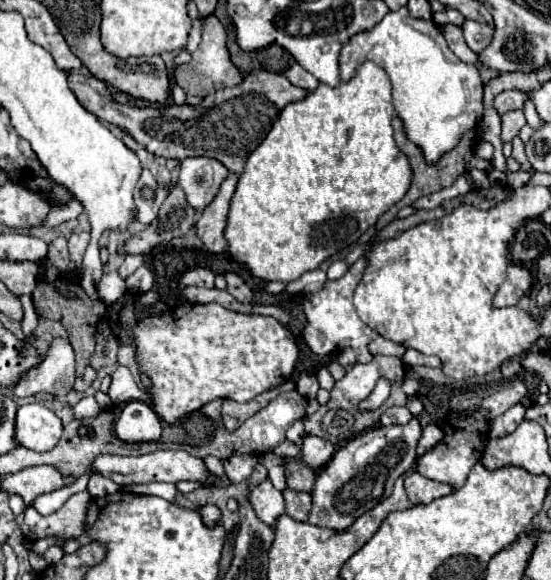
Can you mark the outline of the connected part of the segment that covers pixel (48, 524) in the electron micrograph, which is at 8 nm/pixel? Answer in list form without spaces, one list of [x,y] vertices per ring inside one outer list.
[[[74,493],[62,509],[56,513],[44,517],[40,515],[32,505],[26,507],[24,511],[24,521],[20,525],[24,539],[36,541],[44,537],[60,537],[60,539],[70,539],[70,537],[80,537],[84,533],[86,525],[86,507],[90,503],[90,493]]]

